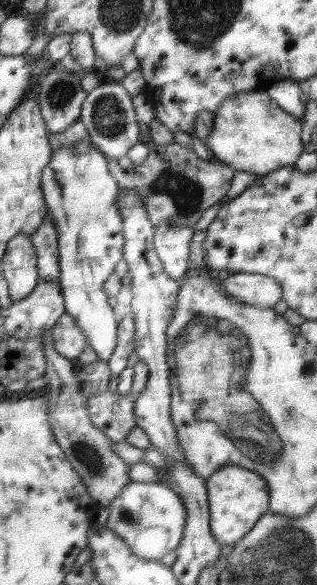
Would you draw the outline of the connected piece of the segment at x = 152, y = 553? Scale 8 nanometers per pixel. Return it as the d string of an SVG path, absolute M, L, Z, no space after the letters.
M129 481L121 492L108 505L111 510L106 522L107 529L121 537L129 549L146 560L161 560L162 557L175 550L183 537L187 508L181 496L160 482Z

